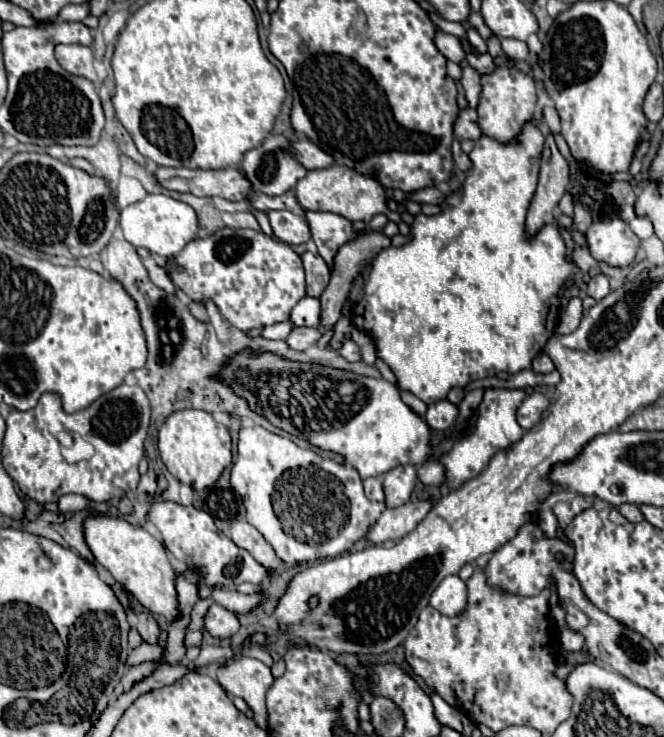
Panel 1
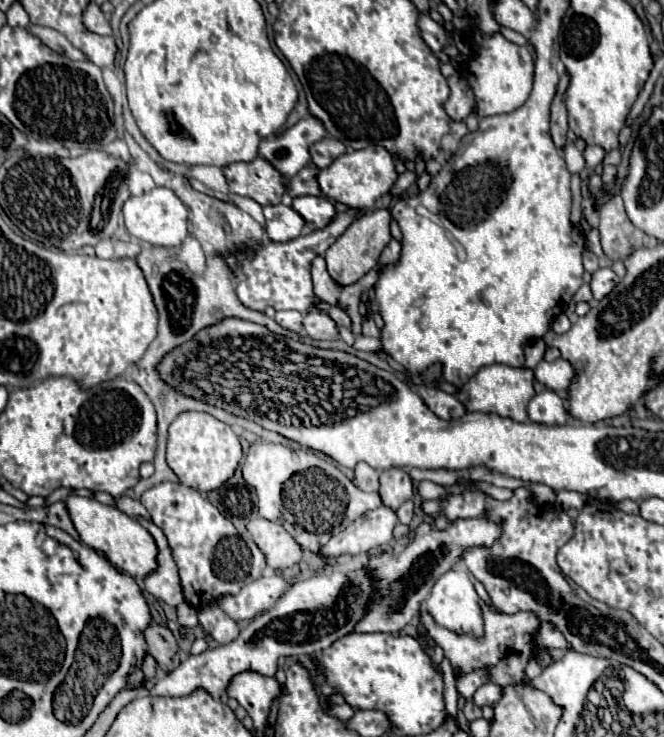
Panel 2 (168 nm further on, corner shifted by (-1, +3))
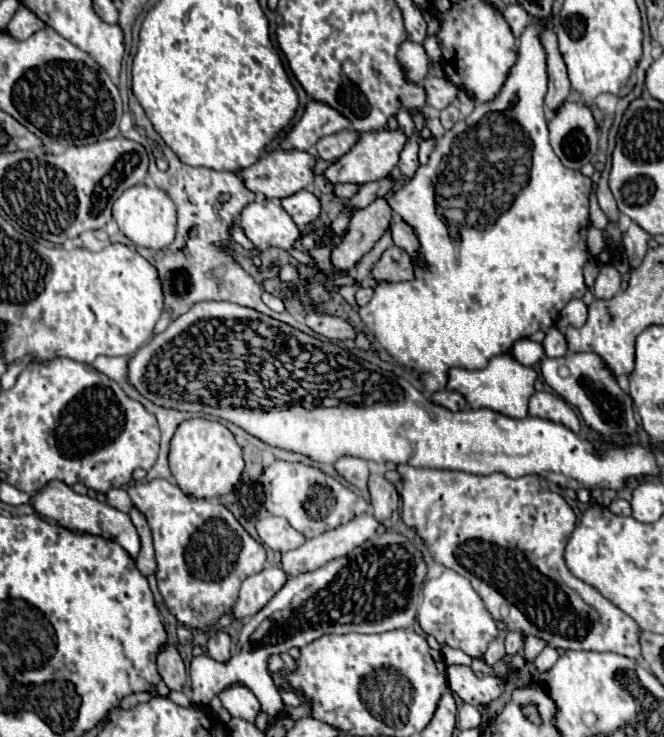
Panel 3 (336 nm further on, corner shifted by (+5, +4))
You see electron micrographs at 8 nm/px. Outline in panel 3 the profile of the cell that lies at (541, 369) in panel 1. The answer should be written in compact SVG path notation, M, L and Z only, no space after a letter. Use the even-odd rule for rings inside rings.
M553 326L545 332L545 338L543 338L543 350L547 356L555 358L555 356L565 356L567 354L567 340L565 340L565 334Z

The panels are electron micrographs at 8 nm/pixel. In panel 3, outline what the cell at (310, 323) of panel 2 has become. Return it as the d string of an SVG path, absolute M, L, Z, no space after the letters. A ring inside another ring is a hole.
M309 312L305 316L305 324L313 332L317 332L329 340L347 340L347 338L355 338L355 334L357 334L355 328L347 320L329 316L329 314L319 314L319 312Z

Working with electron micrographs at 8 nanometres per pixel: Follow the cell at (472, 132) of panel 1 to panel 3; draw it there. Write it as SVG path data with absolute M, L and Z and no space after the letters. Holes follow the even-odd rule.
M425 76L419 86L425 90L425 98L427 104L435 110L443 110L449 104L453 104L457 100L457 92L459 88L453 86L447 78L437 78L437 76Z

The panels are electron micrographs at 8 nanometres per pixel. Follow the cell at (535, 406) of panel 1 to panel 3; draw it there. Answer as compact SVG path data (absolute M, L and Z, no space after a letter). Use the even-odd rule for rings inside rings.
M535 392L529 400L529 414L537 418L545 418L551 422L559 422L573 430L575 434L581 432L581 424L573 408L557 394L551 392Z

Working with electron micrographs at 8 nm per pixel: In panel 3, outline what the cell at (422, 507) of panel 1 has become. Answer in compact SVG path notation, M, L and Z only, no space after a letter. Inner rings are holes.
M361 514L361 516L355 516L351 522L343 524L343 526L337 526L333 530L327 530L323 532L321 536L317 538L311 538L307 540L301 548L295 548L295 550L289 550L285 554L281 554L281 568L291 574L291 576L299 576L301 572L311 572L311 570L317 570L321 566L325 566L329 560L333 558L339 558L339 556L345 556L347 552L351 552L353 548L361 546L365 540L373 538L375 532L379 528L379 522L375 520L373 514Z

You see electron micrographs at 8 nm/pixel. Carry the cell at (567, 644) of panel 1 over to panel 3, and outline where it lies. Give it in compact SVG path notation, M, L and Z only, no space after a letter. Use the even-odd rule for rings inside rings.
M543 648L531 664L533 664L539 672L547 672L549 668L553 668L553 664L557 662L557 658L559 658L559 654L557 654L555 648Z

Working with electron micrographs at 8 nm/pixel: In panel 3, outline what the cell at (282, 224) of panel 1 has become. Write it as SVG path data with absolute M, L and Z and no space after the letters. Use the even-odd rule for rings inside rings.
M251 202L241 210L239 224L245 236L253 242L255 252L253 262L261 270L260 254L263 250L275 246L283 250L291 250L293 242L299 238L299 228L293 224L291 216L275 202Z

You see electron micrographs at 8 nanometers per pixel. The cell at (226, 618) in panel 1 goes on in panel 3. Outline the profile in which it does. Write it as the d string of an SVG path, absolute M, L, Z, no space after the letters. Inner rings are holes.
M219 630L217 634L213 634L207 642L207 654L217 660L217 662L225 662L231 658L231 652L229 652L229 646L231 646L231 640L229 640L229 634L225 630Z

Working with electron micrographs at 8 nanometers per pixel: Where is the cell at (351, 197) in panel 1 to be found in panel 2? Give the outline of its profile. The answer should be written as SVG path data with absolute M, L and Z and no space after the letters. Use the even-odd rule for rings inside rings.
M369 145L367 149L361 151L349 151L337 157L327 169L321 169L317 173L319 191L325 199L345 203L351 209L361 209L361 211L377 209L377 201L391 189L395 179L397 171L391 153L387 153L383 147L377 145Z

